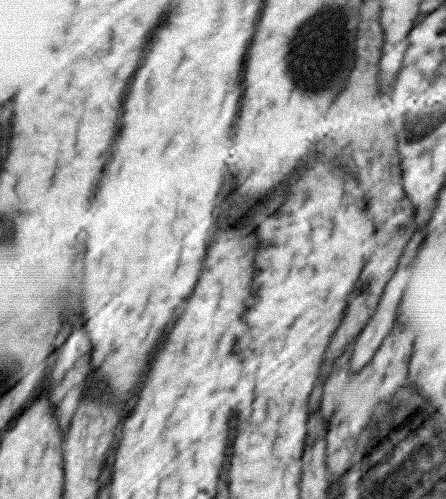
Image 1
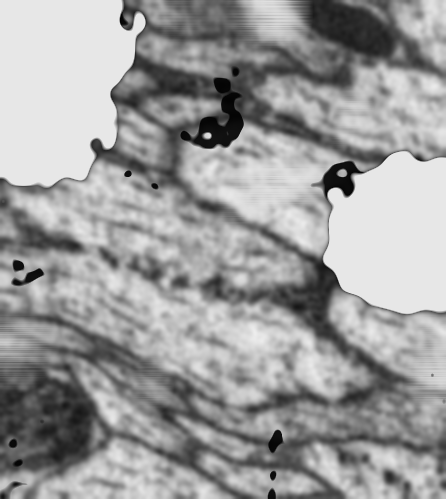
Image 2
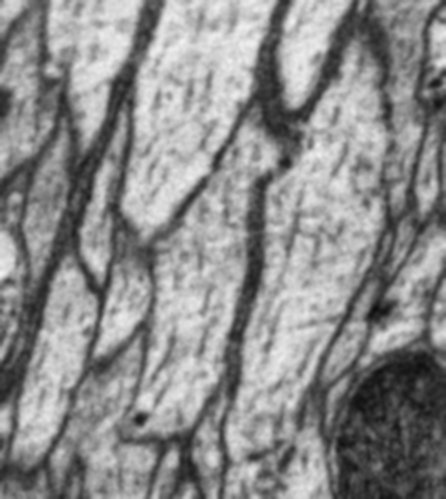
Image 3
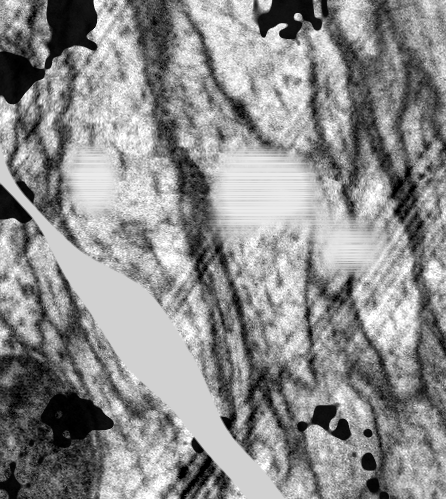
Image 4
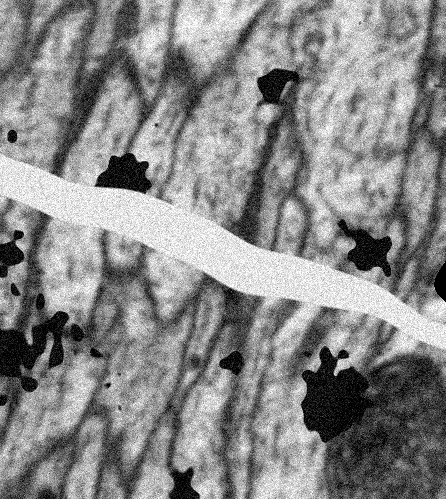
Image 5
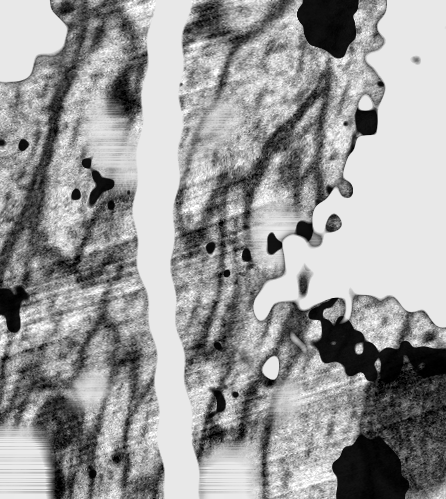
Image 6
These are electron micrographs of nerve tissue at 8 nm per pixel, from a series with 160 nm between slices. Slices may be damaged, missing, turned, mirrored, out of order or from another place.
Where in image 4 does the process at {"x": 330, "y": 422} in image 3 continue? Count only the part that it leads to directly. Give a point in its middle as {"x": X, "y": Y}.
{"x": 53, "y": 345}

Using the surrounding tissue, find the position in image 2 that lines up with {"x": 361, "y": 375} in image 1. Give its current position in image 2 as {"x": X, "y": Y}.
{"x": 88, "y": 375}

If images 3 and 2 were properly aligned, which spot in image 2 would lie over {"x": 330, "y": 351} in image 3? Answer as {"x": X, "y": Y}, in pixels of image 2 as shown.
{"x": 116, "y": 351}

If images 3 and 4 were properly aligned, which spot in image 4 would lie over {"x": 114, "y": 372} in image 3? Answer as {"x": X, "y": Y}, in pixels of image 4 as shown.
{"x": 342, "y": 364}

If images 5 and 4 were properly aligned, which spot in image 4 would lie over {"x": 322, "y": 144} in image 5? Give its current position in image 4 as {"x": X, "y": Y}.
{"x": 138, "y": 151}

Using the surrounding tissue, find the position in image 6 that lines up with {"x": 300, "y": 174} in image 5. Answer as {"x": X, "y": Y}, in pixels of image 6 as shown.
{"x": 306, "y": 186}

